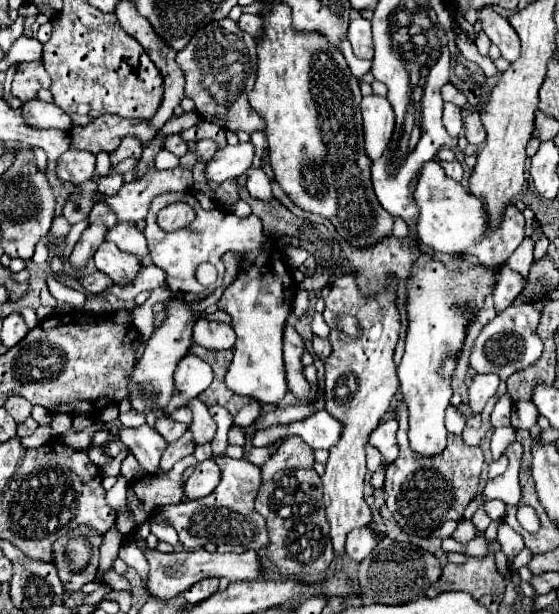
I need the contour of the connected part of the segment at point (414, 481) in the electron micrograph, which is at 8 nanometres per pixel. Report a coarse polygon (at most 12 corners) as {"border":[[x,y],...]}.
{"border":[[397,403],[399,457],[385,503],[405,533],[459,521],[483,467],[479,447],[449,435],[441,455],[409,449]]}

